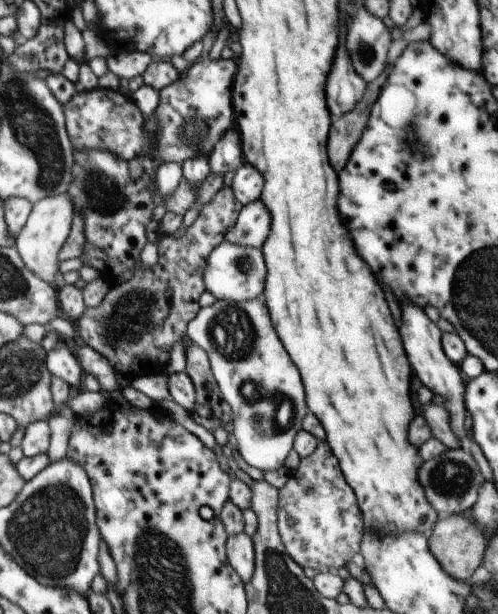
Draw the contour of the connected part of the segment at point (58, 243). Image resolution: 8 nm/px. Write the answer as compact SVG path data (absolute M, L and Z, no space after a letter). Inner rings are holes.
M68 192L52 195L34 206L28 224L17 239L17 249L27 267L48 284L60 285L59 266L62 262L62 251L74 231L76 217L74 199L70 198Z

